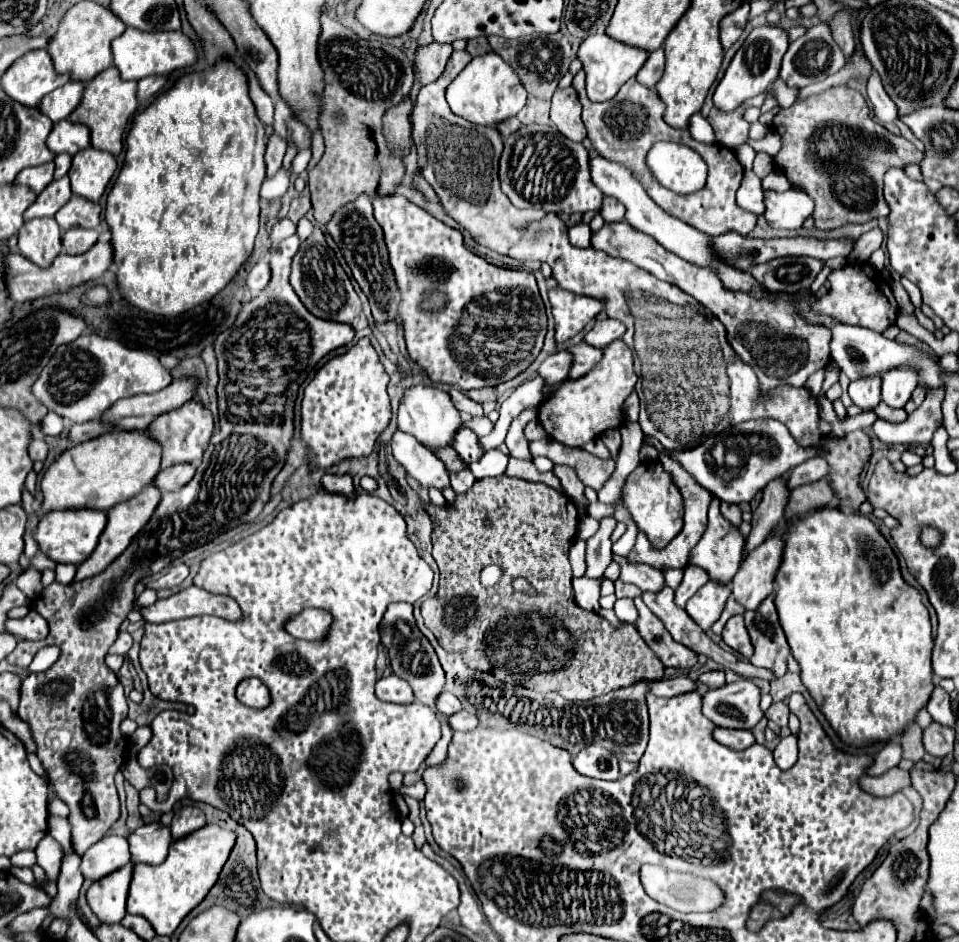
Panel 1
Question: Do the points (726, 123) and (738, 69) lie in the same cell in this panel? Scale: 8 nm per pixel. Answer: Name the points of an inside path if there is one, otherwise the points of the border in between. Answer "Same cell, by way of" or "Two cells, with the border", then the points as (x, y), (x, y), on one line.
Two cells, with the border (715, 107), (726, 113), (734, 112), (747, 100), (759, 94), (765, 94)

